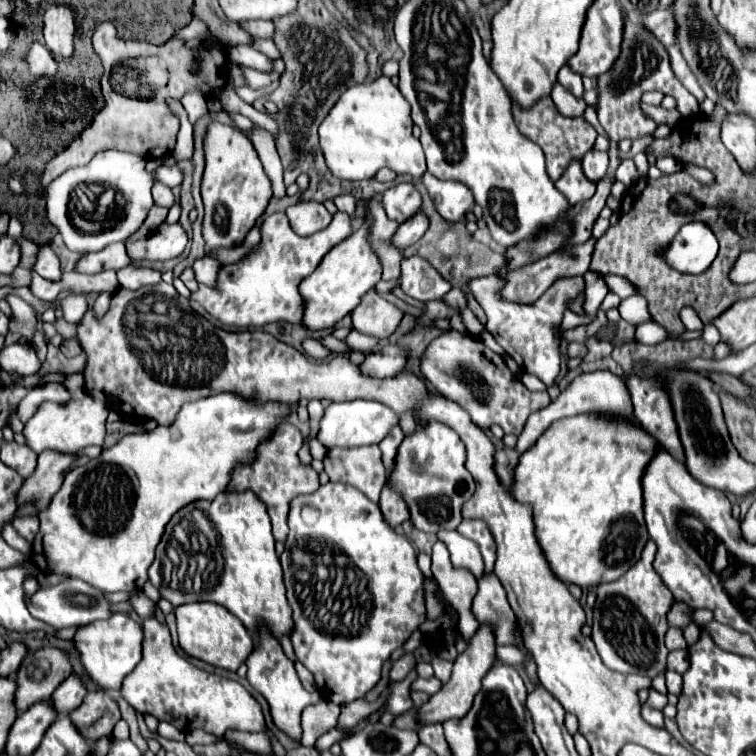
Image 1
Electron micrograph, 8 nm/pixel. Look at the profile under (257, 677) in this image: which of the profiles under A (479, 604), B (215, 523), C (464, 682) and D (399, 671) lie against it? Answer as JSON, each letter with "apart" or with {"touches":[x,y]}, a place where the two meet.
{"A":"apart","B":{"touches":[278,639]},"C":"apart","D":"apart"}

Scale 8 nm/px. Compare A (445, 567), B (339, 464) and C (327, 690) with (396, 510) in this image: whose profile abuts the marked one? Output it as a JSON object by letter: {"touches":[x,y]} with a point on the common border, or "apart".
{"A":"apart","B":{"touches":[380,492]},"C":{"touches":[384,517]}}

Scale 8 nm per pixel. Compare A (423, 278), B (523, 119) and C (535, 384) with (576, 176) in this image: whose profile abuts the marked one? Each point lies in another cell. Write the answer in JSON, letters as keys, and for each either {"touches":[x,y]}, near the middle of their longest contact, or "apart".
{"A":"apart","B":{"touches":[567,168]},"C":"apart"}

